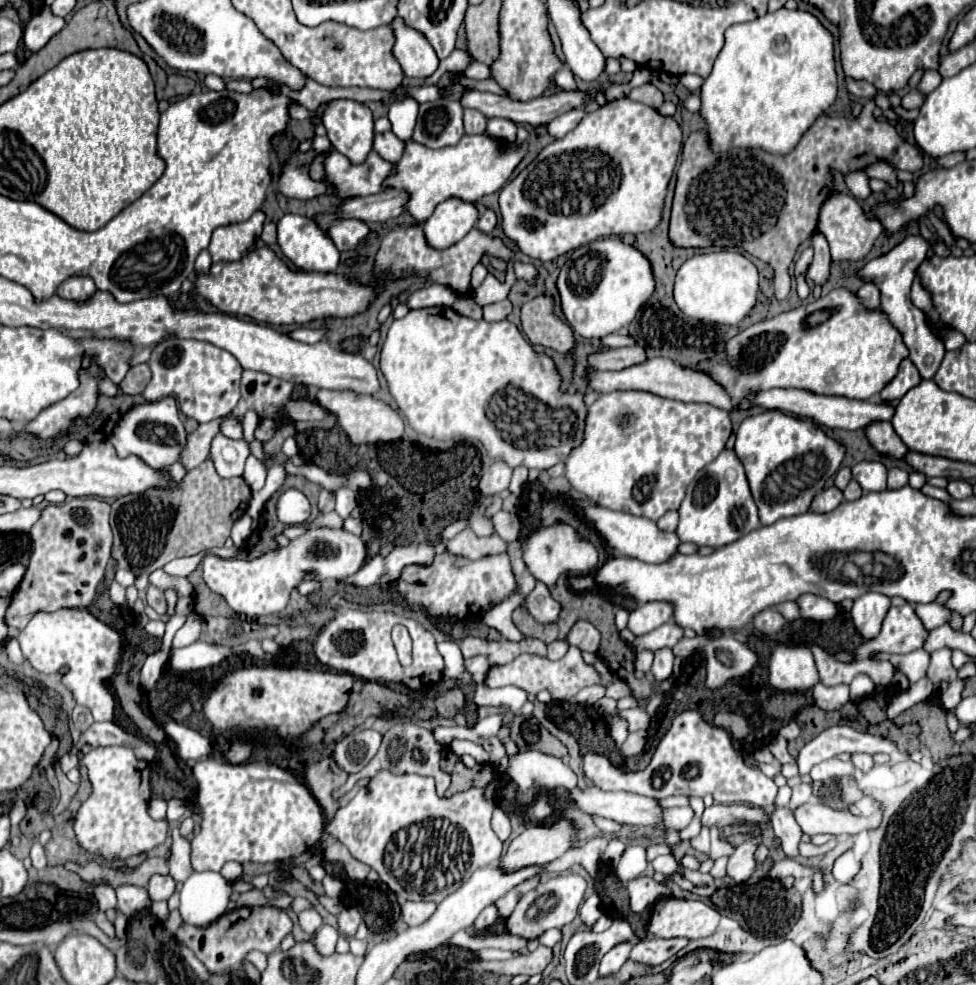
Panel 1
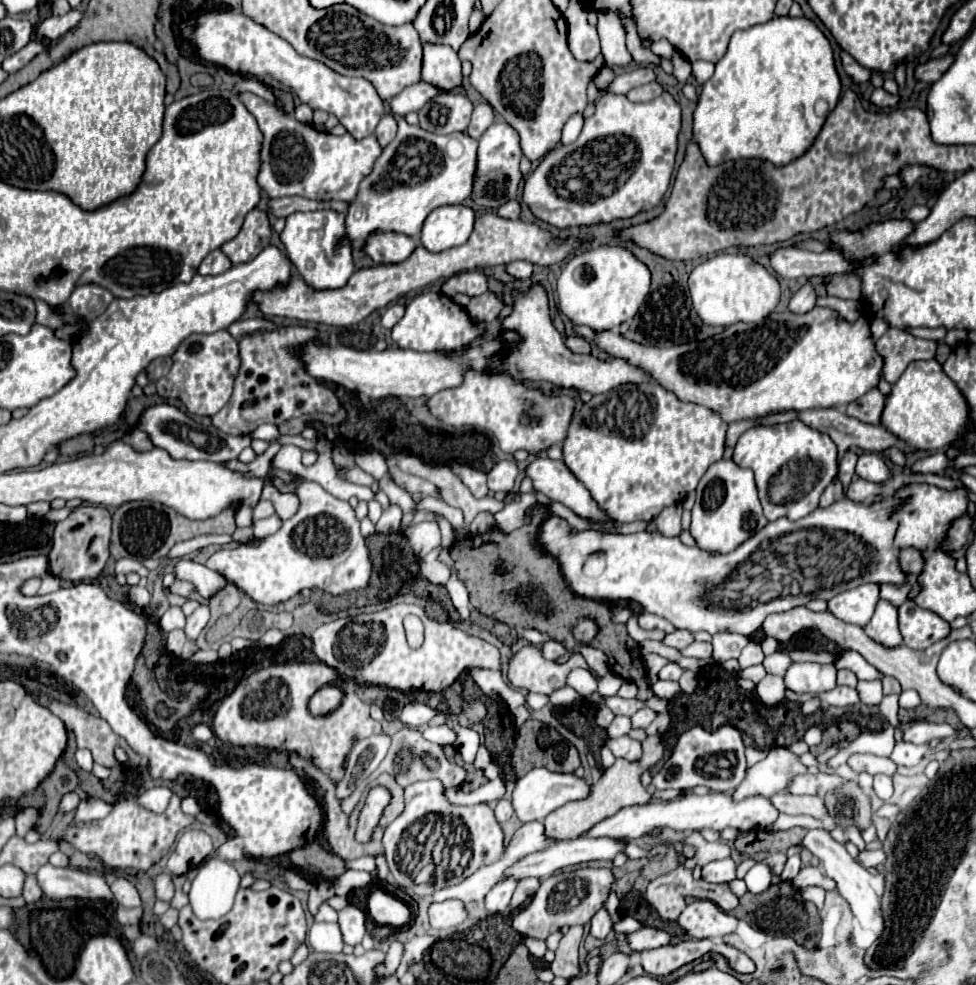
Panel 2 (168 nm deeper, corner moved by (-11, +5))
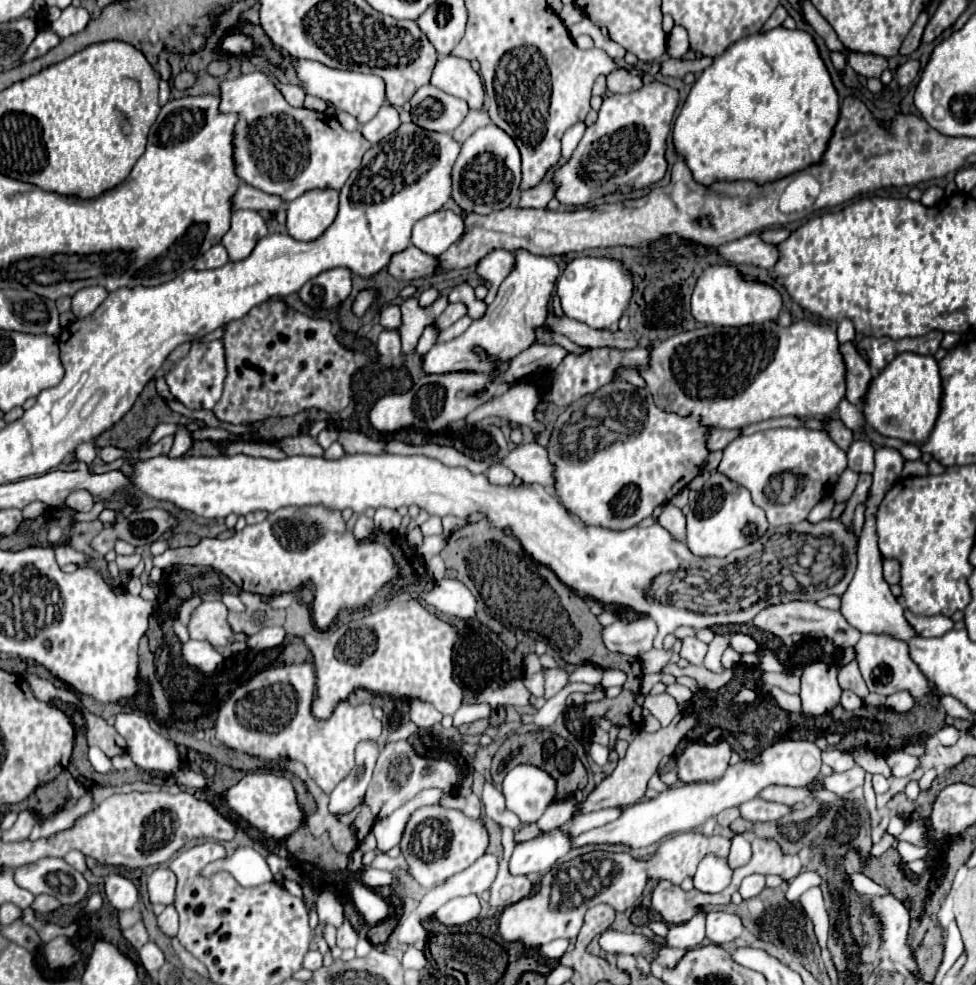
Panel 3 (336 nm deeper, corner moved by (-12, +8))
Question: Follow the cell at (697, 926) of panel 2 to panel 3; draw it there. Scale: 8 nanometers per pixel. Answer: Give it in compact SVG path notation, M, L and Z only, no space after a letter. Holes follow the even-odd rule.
M709 912L707 914L707 938L713 944L727 944L739 938L743 932L741 918L729 912Z

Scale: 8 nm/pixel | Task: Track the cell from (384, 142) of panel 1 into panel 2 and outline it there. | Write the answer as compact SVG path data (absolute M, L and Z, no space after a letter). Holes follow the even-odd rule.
M386 113L386 115L380 119L374 135L376 135L380 147L386 147L386 145L394 139L394 135L396 135L396 119L394 119L394 115Z

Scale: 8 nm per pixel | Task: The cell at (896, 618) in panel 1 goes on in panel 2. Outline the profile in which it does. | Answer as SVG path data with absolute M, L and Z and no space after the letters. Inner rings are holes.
M910 599L898 607L898 615L904 645L916 651L926 649L940 639L946 639L948 633L952 631L948 621L934 615L932 611L914 605L914 601Z

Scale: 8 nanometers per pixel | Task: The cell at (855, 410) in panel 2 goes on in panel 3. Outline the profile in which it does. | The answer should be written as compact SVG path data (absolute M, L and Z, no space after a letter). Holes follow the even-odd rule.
M841 344L841 352L845 356L847 366L847 400L855 406L863 406L863 396L867 396L867 388L873 380L873 374L867 362L855 352L853 344Z

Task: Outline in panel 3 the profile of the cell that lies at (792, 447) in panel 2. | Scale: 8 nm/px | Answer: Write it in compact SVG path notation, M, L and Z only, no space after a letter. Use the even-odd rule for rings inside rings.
M771 428L735 438L725 450L719 472L745 486L753 502L765 510L771 526L797 524L811 508L833 490L839 474L847 468L847 454L825 430Z

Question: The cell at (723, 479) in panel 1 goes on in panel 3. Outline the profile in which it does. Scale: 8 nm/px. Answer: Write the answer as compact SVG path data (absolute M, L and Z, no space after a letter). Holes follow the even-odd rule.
M713 472L703 484L687 514L687 546L695 556L727 556L763 536L767 530L765 512L753 504L747 488L727 480L721 472Z

